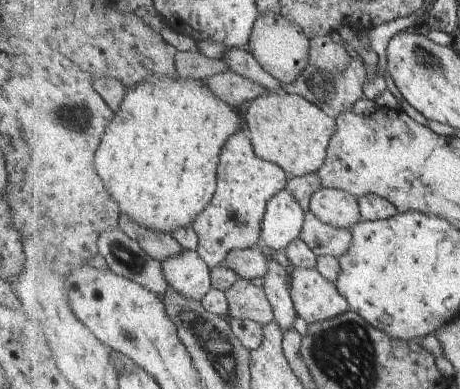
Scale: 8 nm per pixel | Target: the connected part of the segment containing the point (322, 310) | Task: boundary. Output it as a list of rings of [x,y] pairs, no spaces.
[[[293,267],[290,285],[297,313],[307,324],[350,311],[337,284],[328,281],[316,268]]]

